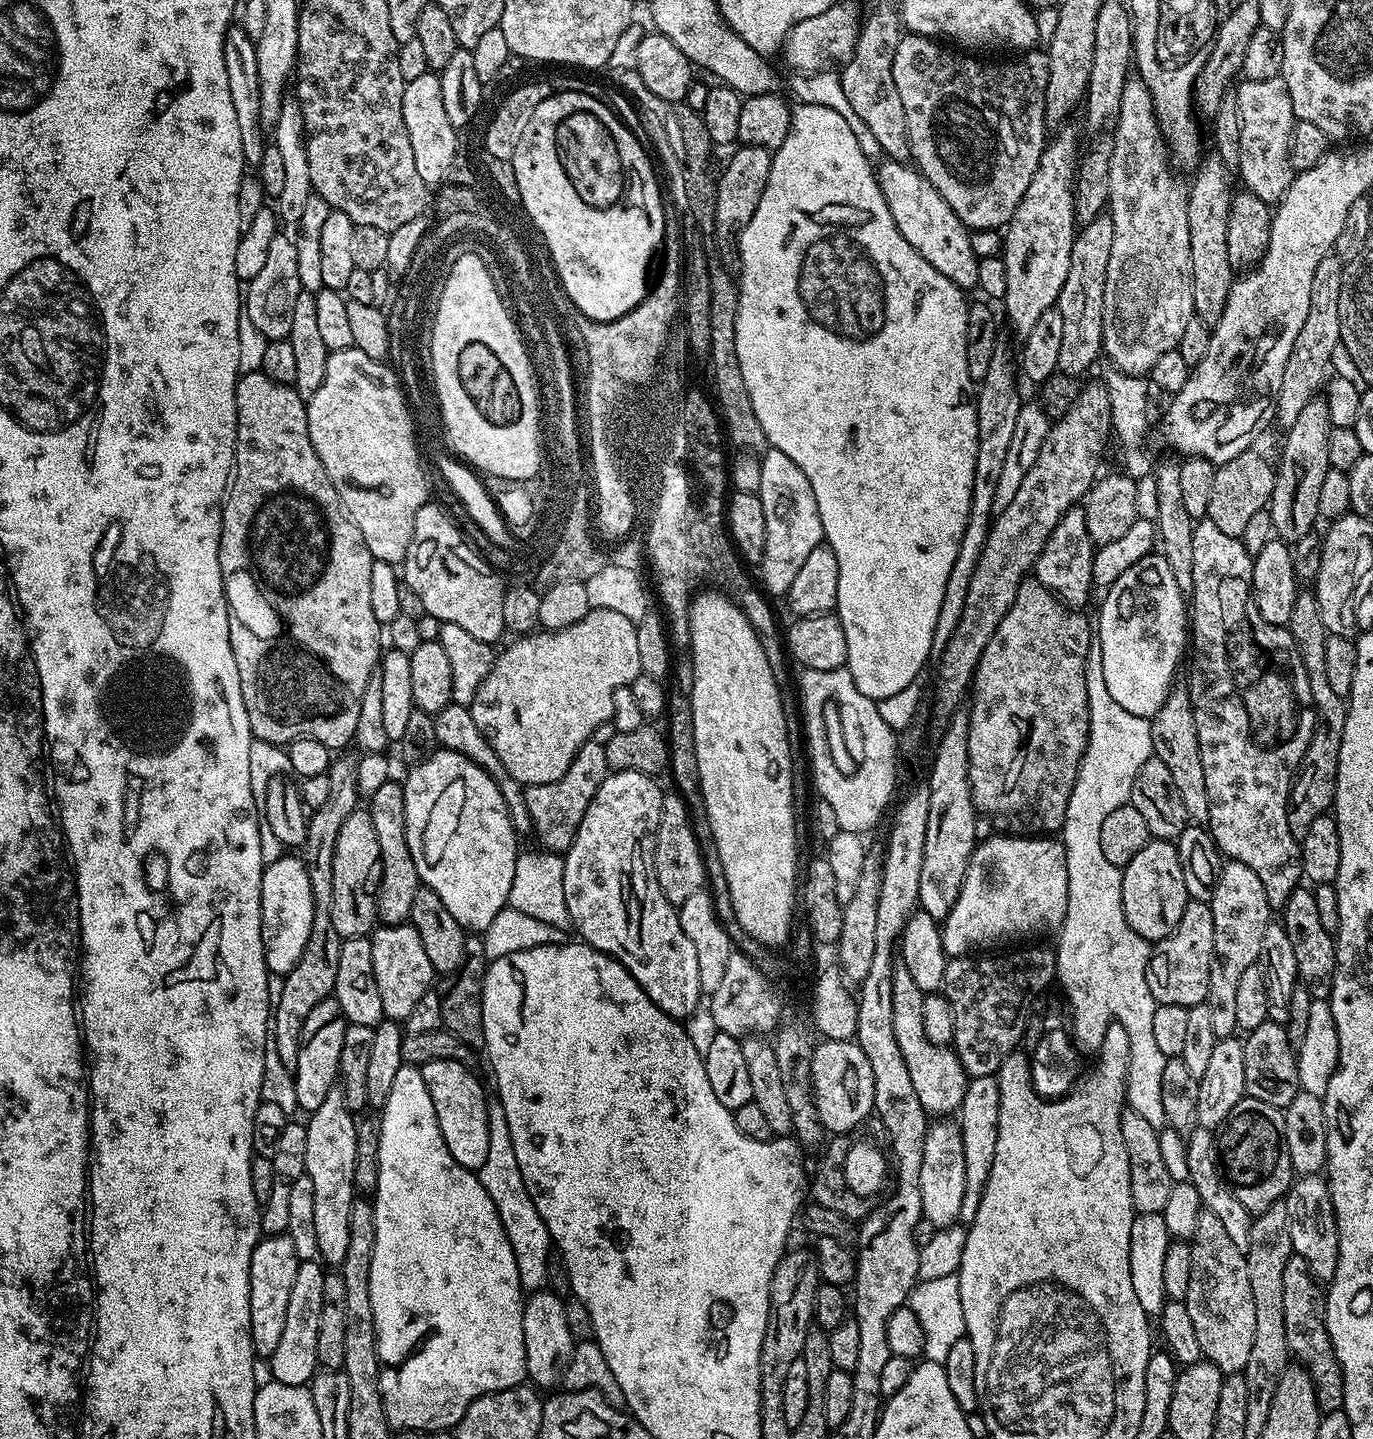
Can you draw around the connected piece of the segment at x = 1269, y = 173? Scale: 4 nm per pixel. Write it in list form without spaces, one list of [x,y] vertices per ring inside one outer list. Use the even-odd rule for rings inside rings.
[[[1281,75],[1265,80],[1241,79],[1235,89],[1240,115],[1240,167],[1243,187],[1258,198],[1279,202],[1292,184],[1294,169],[1290,162],[1292,131],[1297,118],[1290,102],[1290,90]],[[1240,84],[1240,88],[1239,88]]]

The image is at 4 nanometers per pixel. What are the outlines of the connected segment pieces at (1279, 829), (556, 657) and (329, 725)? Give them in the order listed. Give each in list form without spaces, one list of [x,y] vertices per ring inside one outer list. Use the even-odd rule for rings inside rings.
[[[1207,518],[1196,521],[1194,526],[1194,590],[1190,597],[1190,648],[1196,651],[1192,656],[1192,684],[1187,685],[1188,693],[1192,699],[1192,709],[1194,710],[1194,726],[1198,730],[1198,746],[1202,754],[1202,770],[1206,774],[1206,794],[1210,798],[1210,814],[1208,815],[1207,829],[1211,832],[1214,842],[1219,846],[1221,853],[1228,860],[1237,860],[1246,866],[1250,866],[1250,870],[1254,870],[1254,874],[1258,874],[1259,880],[1262,881],[1262,890],[1266,890],[1266,898],[1268,905],[1273,910],[1283,909],[1284,903],[1290,898],[1290,894],[1294,894],[1294,890],[1301,887],[1302,877],[1304,876],[1304,867],[1302,866],[1302,858],[1300,857],[1300,841],[1298,837],[1290,830],[1290,822],[1288,821],[1288,797],[1292,795],[1292,781],[1299,769],[1300,760],[1306,754],[1306,750],[1310,746],[1310,738],[1314,734],[1314,726],[1316,725],[1316,711],[1312,705],[1312,695],[1310,694],[1310,682],[1306,674],[1306,666],[1300,657],[1300,649],[1296,647],[1292,633],[1287,627],[1271,624],[1266,622],[1266,618],[1262,618],[1262,614],[1258,614],[1258,606],[1252,597],[1252,555],[1246,550],[1243,539],[1239,536],[1231,536],[1230,534],[1222,534],[1222,530],[1218,530],[1218,526],[1214,526],[1214,522]]]
[[[592,608],[586,618],[557,632],[537,630],[511,641],[513,644],[492,661],[490,674],[474,694],[472,717],[482,730],[482,738],[498,754],[502,766],[522,786],[558,782],[578,750],[591,740],[594,730],[611,721],[614,714],[614,694],[619,688],[629,687],[635,676],[641,675],[638,662],[638,634],[630,618],[614,610]]]
[[[245,371],[236,382],[236,458],[234,471],[230,477],[228,491],[222,501],[220,517],[220,566],[224,569],[224,593],[228,599],[230,618],[230,650],[234,650],[234,662],[238,665],[238,682],[242,682],[242,702],[246,706],[246,718],[250,718],[253,737],[263,745],[287,746],[298,738],[314,738],[322,746],[333,750],[344,750],[356,738],[358,726],[358,706],[362,706],[362,694],[366,682],[377,671],[382,647],[382,625],[374,618],[370,606],[370,566],[372,555],[362,538],[362,530],[340,503],[338,494],[310,442],[308,410],[306,401],[296,393],[291,384],[274,382],[265,372]]]

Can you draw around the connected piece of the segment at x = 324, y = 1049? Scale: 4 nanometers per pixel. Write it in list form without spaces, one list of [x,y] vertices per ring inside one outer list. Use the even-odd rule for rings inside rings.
[[[329,998],[318,1002],[314,1010],[306,1017],[306,1026],[302,1026],[302,1038],[298,1046],[298,1062],[291,1073],[294,1093],[297,1095],[296,1107],[304,1114],[311,1114],[322,1106],[326,1094],[337,1087],[340,1074],[340,1055],[342,1054],[342,1038],[346,1038],[348,1019],[344,1017],[342,1006]]]

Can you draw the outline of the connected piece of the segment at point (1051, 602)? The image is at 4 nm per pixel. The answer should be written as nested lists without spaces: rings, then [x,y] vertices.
[[[1025,578],[1018,586],[1018,594],[1014,594],[1014,602],[1010,610],[1006,610],[1006,618],[998,622],[998,630],[994,630],[994,638],[986,646],[982,658],[976,667],[976,674],[970,685],[972,708],[968,714],[968,781],[972,805],[977,813],[992,817],[995,831],[1009,836],[1043,836],[1056,834],[1063,829],[1066,818],[1066,806],[1070,802],[1070,794],[1074,790],[1074,782],[1078,778],[1080,763],[1088,741],[1088,699],[1086,698],[1086,658],[1088,647],[1094,643],[1094,632],[1088,629],[1088,620],[1080,610],[1068,608],[1046,586],[1042,586],[1035,578]]]

